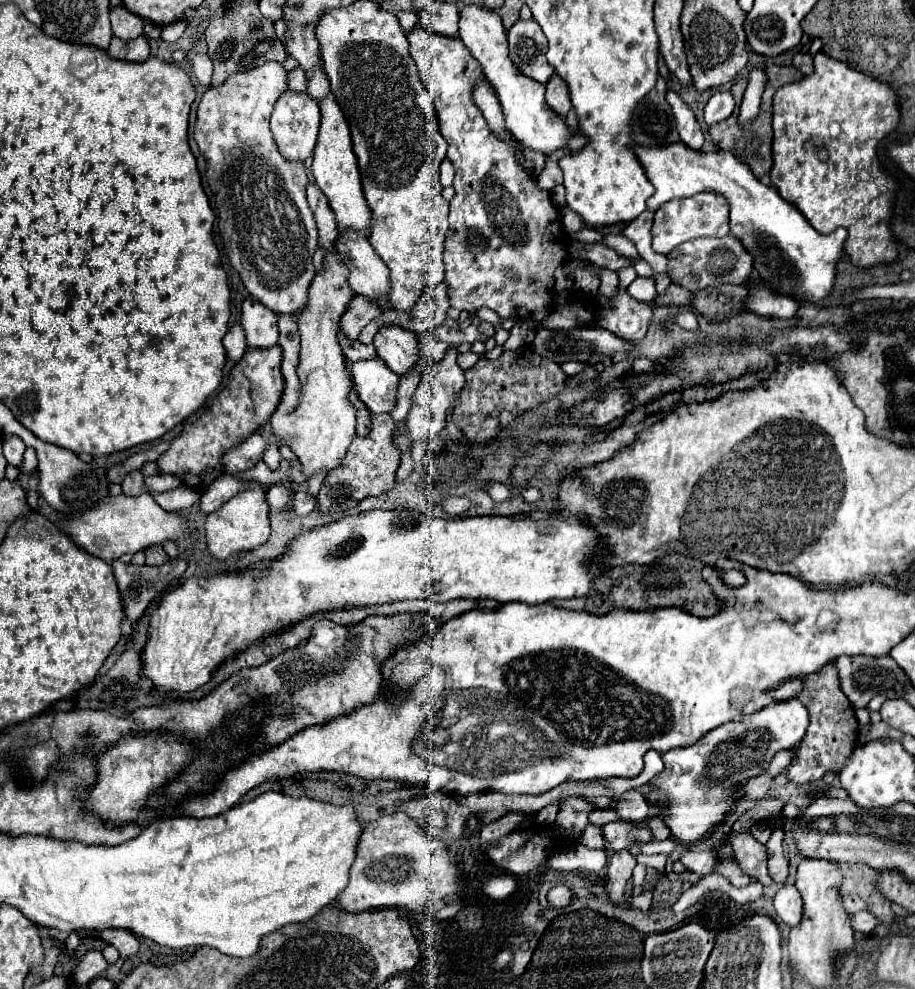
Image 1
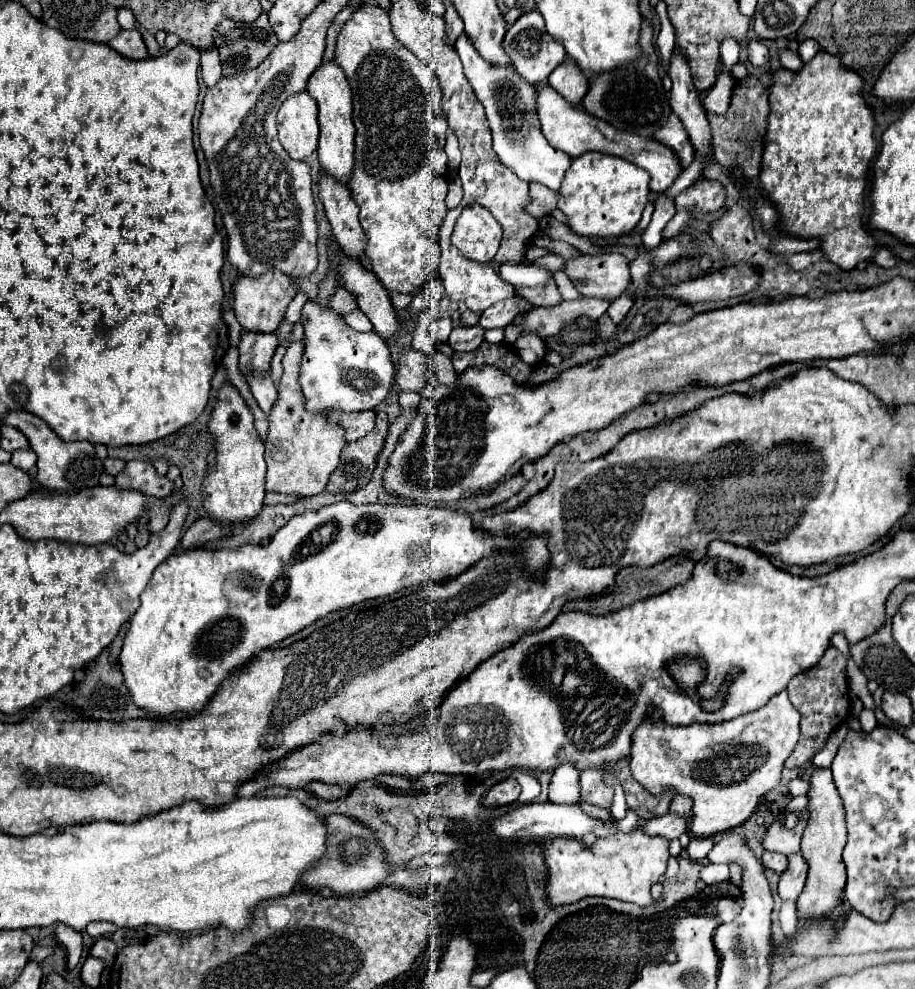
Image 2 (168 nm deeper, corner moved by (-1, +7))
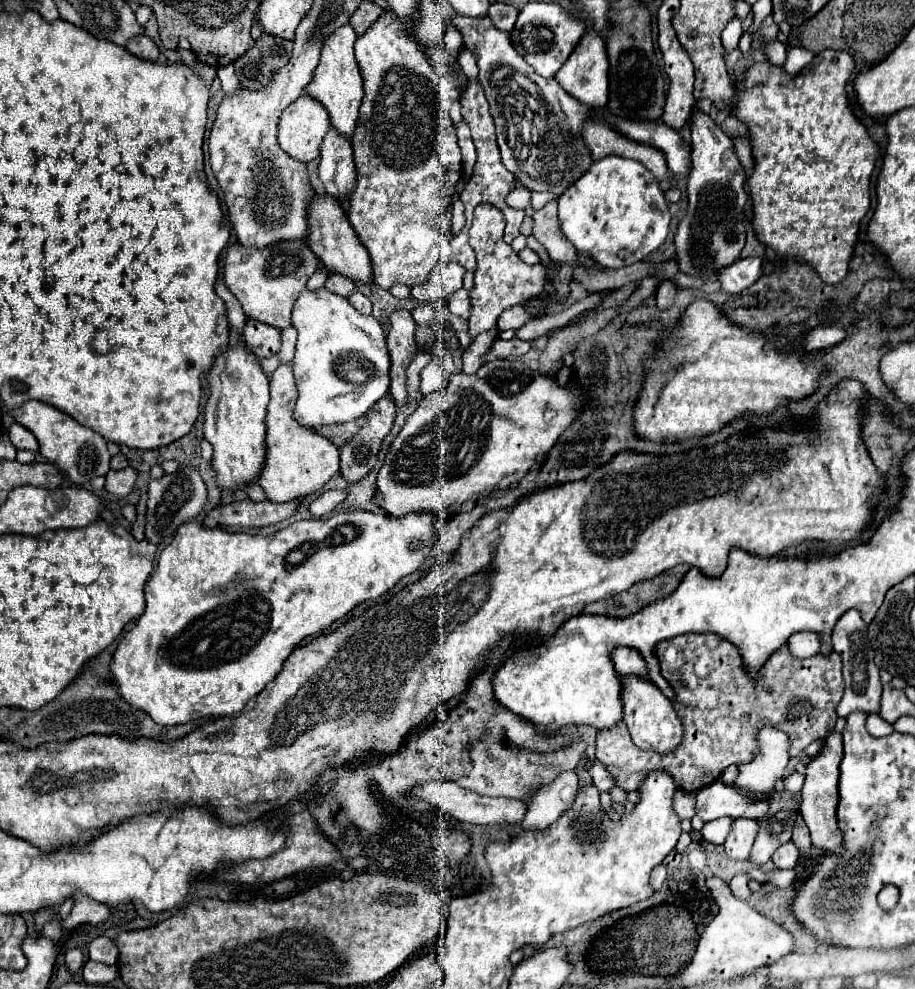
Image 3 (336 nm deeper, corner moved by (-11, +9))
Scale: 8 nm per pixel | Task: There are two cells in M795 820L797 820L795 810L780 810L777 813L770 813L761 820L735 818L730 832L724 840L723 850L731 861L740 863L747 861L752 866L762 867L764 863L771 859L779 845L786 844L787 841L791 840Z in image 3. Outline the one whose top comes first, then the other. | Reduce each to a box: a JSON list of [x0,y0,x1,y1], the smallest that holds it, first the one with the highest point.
[[747,810,795,867],[723,818,759,863]]

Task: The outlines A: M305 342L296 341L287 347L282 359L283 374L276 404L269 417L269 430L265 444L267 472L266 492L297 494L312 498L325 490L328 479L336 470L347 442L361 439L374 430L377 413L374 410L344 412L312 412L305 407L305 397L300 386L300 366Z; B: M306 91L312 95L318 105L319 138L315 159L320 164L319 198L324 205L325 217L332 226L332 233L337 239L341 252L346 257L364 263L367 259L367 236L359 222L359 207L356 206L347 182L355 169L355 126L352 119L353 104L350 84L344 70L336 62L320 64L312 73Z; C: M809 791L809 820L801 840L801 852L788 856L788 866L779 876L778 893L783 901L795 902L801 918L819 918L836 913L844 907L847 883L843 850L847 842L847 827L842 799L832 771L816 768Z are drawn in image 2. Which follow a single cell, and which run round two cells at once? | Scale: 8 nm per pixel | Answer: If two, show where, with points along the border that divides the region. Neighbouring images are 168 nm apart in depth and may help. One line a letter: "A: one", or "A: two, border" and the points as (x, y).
A: two, border (327, 412), (327, 418), (338, 423), (343, 428), (346, 442)
B: two, border (321, 172), (326, 172), (335, 180), (346, 184)
C: two, border (801, 852), (802, 858), (807, 865), (807, 873), (804, 886), (796, 902)

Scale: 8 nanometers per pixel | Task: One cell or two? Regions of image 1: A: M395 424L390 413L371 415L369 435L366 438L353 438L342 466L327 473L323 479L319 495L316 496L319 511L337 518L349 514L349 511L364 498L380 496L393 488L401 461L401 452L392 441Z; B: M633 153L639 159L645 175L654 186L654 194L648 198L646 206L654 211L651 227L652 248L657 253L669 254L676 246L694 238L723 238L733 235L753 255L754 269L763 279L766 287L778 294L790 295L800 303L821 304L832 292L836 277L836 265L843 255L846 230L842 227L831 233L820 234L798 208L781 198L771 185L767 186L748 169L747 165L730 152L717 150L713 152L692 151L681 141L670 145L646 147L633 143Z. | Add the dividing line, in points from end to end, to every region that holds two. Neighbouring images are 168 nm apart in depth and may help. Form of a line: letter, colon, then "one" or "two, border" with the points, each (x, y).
A: one
B: two, border (654, 211), (674, 197), (687, 196), (698, 191), (714, 191), (728, 201), (730, 234)

